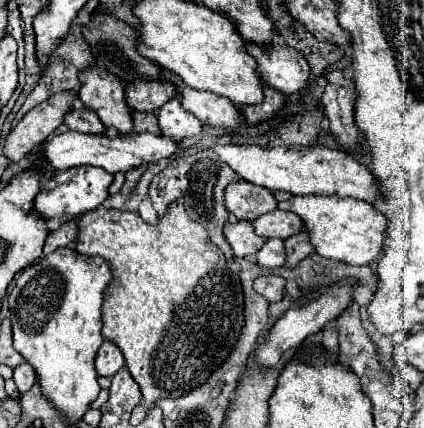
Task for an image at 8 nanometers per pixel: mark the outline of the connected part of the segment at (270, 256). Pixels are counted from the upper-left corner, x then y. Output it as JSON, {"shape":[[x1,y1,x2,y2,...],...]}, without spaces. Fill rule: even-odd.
{"shape":[[280,238,268,240,256,254,256,264,260,268,278,268,284,264,284,242]]}

